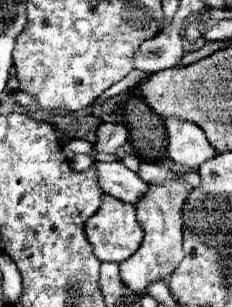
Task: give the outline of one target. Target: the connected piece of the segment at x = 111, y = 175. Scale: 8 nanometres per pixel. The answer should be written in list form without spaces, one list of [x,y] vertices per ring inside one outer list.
[[[120,160],[116,162],[94,162],[98,172],[98,186],[104,194],[110,194],[128,204],[136,204],[142,194],[148,190],[148,184],[142,182],[132,170],[128,170]]]

